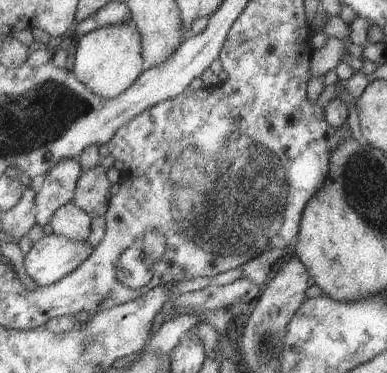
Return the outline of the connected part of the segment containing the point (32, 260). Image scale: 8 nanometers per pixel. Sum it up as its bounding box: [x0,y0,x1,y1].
[23,233,92,286]

